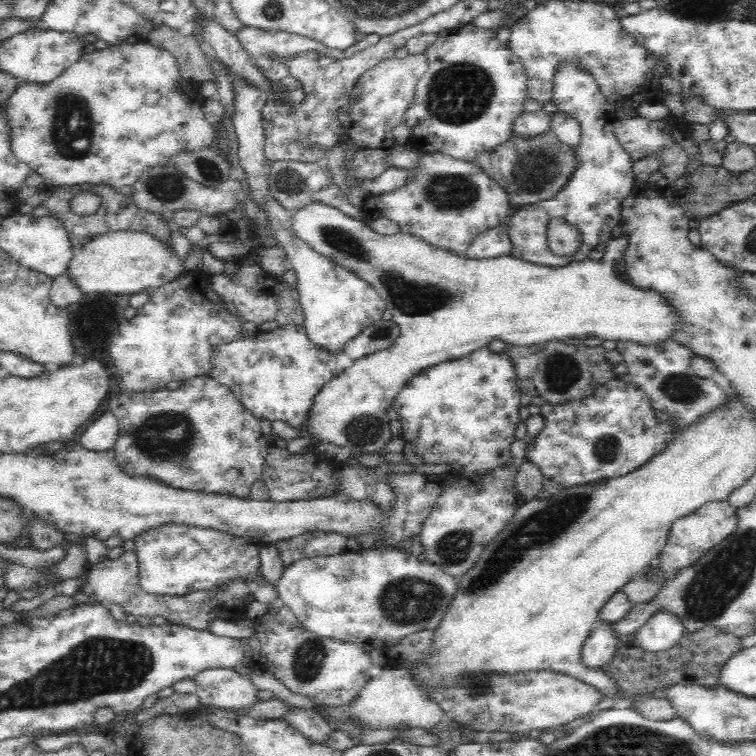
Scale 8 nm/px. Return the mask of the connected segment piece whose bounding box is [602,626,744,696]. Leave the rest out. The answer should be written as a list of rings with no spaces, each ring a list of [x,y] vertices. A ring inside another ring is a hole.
[[[706,626],[696,632],[685,634],[680,642],[664,652],[643,650],[627,637],[619,642],[614,660],[602,670],[614,679],[620,692],[631,696],[640,693],[653,694],[656,690],[666,690],[677,685],[716,688],[720,686],[724,664],[743,648],[743,639],[740,636],[723,632],[714,626]]]

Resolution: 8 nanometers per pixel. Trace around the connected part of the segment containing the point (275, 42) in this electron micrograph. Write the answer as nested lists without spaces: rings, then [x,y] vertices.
[[[246,25],[240,26],[240,28],[236,30],[233,35],[246,49],[248,56],[254,64],[262,70],[264,77],[268,77],[272,83],[280,83],[280,85],[284,85],[288,91],[298,90],[298,88],[301,87],[301,82],[289,73],[289,70],[285,65],[285,60],[287,58],[295,57],[308,51],[315,51],[320,55],[336,60],[340,60],[341,58],[350,58],[352,55],[362,52],[362,50],[366,50],[366,48],[370,48],[370,46],[378,44],[378,41],[381,38],[379,34],[366,35],[362,40],[360,40],[360,42],[356,42],[354,46],[350,46],[348,50],[344,50],[344,52],[342,52],[338,49],[330,49],[327,46],[312,40],[311,38],[306,38],[298,34],[290,34],[276,30],[262,30]]]

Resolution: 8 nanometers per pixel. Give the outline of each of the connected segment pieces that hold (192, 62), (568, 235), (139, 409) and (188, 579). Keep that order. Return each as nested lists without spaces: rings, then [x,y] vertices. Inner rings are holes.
[[[155,27],[147,34],[148,43],[156,48],[167,50],[177,62],[179,78],[196,85],[213,80],[209,62],[200,49],[200,42],[193,35],[182,35],[168,27]]]
[[[552,218],[547,226],[548,250],[560,258],[576,256],[582,248],[583,236],[577,226],[566,224],[560,218]]]
[[[210,375],[198,376],[184,381],[179,388],[160,390],[158,392],[144,392],[144,394],[134,394],[128,396],[127,394],[118,394],[109,400],[108,407],[112,414],[116,415],[119,433],[116,442],[113,444],[112,449],[115,454],[116,464],[120,467],[122,472],[134,478],[153,478],[170,488],[178,490],[191,490],[194,492],[208,492],[214,495],[224,495],[230,498],[249,498],[249,494],[254,485],[254,482],[261,479],[263,466],[265,463],[266,454],[268,449],[273,445],[273,439],[266,437],[260,429],[258,417],[250,410],[246,410],[241,404],[240,399],[236,394],[228,388],[220,384],[216,379]]]
[[[166,524],[166,526],[140,534],[138,538],[134,538],[134,542],[134,552],[138,555],[140,588],[146,594],[154,596],[187,595],[194,591],[219,589],[228,579],[234,577],[244,577],[250,582],[254,578],[256,568],[260,566],[260,544],[251,538],[236,538],[229,534],[222,534],[215,530],[202,530],[195,526]]]

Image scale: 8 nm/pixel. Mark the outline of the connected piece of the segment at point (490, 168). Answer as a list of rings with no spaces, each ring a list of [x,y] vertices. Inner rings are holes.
[[[547,132],[546,135],[530,141],[514,136],[506,145],[492,153],[479,155],[475,164],[493,181],[503,186],[513,207],[520,204],[521,208],[549,200],[556,192],[560,192],[576,170],[575,156],[574,149],[564,147],[552,132]]]

